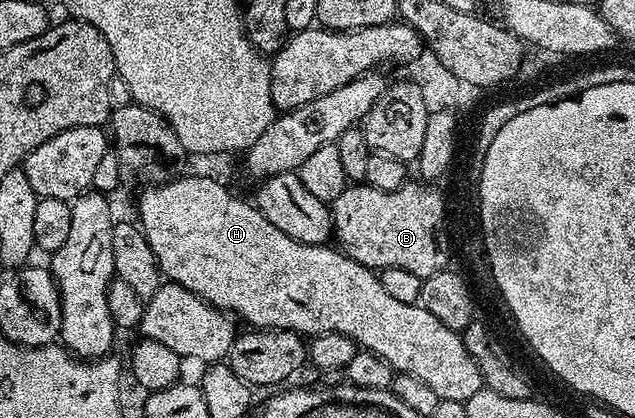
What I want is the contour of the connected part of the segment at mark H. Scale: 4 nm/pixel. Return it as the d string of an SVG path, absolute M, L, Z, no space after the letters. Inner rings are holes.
M180 176L167 179L159 184L162 184L159 188L146 188L143 190L142 197L138 200L139 218L137 217L137 219L140 221L142 233L146 235L148 242L152 246L152 254L156 254L158 265L162 267L163 277L169 283L184 286L189 292L205 300L207 304L211 304L214 308L219 308L220 311L237 318L239 321L242 319L246 326L254 330L285 330L287 332L296 332L303 338L313 338L319 336L322 332L344 334L348 338L352 338L359 349L384 358L384 362L388 362L395 373L412 374L414 377L420 378L420 382L428 382L428 386L432 386L432 390L436 390L439 400L460 400L464 402L468 398L472 398L472 394L476 394L484 387L480 370L476 366L472 354L468 354L461 335L455 329L444 326L444 322L440 322L440 318L436 318L433 314L428 314L428 310L424 310L419 303L405 304L404 302L396 302L396 298L392 298L384 291L379 273L364 267L360 262L356 262L346 255L345 251L339 250L337 247L335 247L336 249L330 248L331 246L326 244L305 244L288 238L288 234L284 234L284 230L276 230L276 226L272 226L272 222L268 222L268 218L264 218L262 211L251 201L249 204L248 201L241 200L238 196L233 196L222 185L225 183L213 176Z

